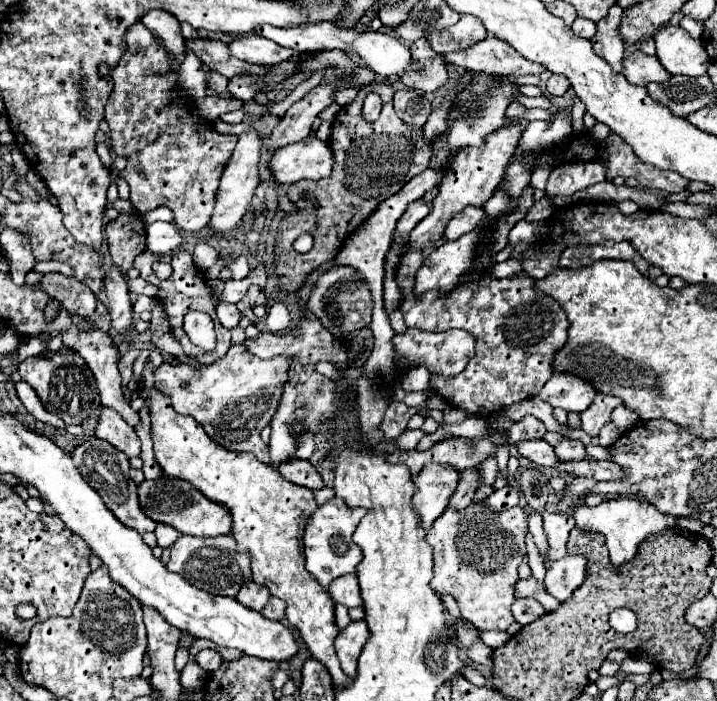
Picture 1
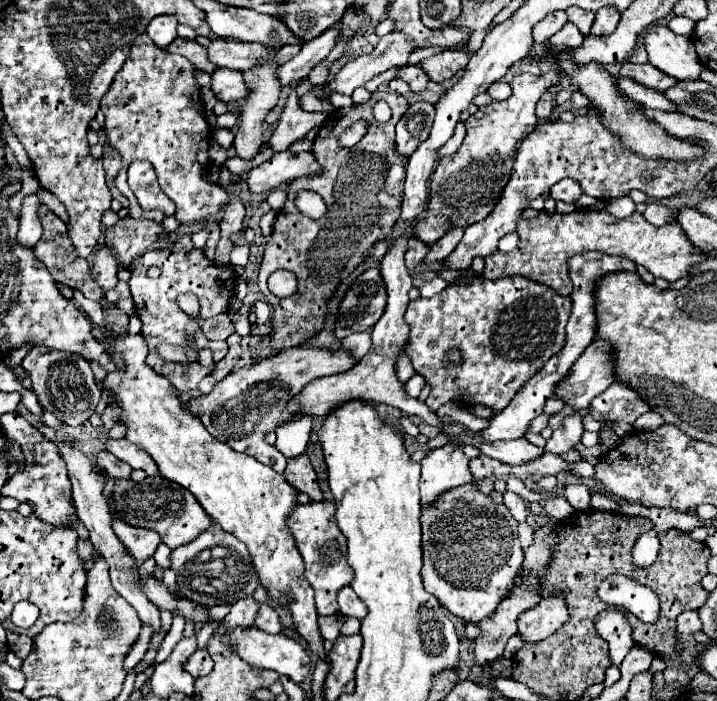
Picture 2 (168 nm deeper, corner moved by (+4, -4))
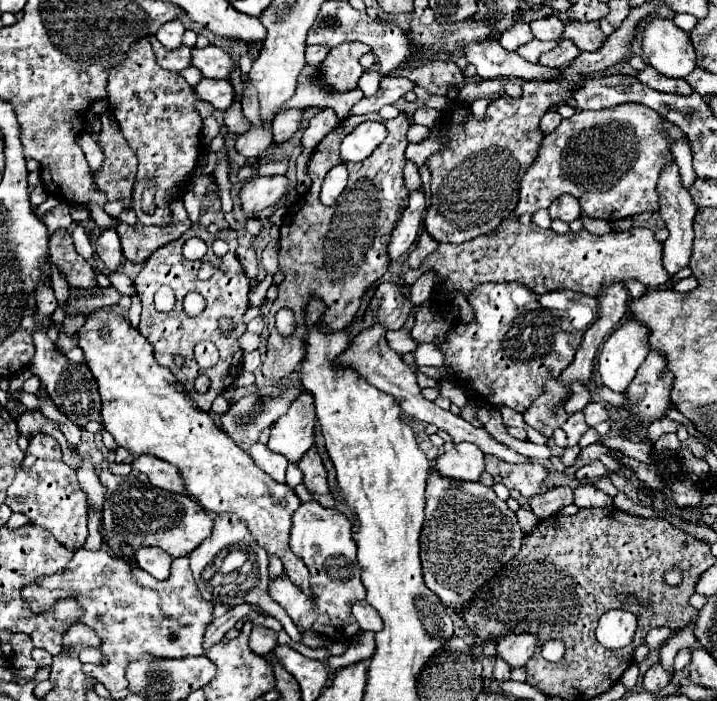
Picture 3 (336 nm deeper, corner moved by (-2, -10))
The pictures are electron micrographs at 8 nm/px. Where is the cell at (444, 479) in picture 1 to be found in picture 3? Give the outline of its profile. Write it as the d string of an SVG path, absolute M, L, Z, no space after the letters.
M459 442L449 452L445 452L443 456L439 456L435 460L435 470L443 476L457 478L457 480L479 480L479 474L485 470L483 460L485 460L485 454L479 450L479 446L475 446L471 442Z

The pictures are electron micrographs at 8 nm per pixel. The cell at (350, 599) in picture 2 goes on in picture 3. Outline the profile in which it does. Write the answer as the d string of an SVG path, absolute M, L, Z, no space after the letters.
M363 600L363 602L357 602L357 604L353 606L353 616L357 618L361 630L379 632L379 630L383 628L383 620L381 620L379 612L377 612L371 604L367 604L365 600Z

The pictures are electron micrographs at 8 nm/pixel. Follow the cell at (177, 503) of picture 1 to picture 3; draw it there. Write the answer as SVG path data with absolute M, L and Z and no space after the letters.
M103 470L99 480L105 486L101 536L111 556L123 558L121 544L127 544L133 552L145 546L153 546L165 550L173 558L181 558L189 556L207 536L211 536L213 520L195 500L183 494L159 490L151 484L143 484L135 474L117 476Z

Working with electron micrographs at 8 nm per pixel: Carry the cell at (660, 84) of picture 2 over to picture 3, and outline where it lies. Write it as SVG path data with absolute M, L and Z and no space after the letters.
M647 66L645 70L641 70L637 74L639 82L643 82L645 86L651 86L653 90L659 90L659 92L669 92L669 94L691 94L693 88L685 82L685 80L675 80L675 78L667 78L667 76L661 76L657 70L653 70L651 66Z

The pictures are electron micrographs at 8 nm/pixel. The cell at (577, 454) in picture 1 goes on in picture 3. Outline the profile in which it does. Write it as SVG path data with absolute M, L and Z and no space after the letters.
M575 412L567 418L567 422L561 426L567 434L567 440L569 440L569 446L575 446L579 442L579 438L587 432L587 424L585 424L585 414L583 412Z

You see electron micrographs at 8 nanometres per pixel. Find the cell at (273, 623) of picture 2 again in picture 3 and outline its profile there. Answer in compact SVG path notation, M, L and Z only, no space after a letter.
M253 626L251 636L249 636L249 648L253 654L267 658L267 654L277 646L277 632L263 628L263 626Z

